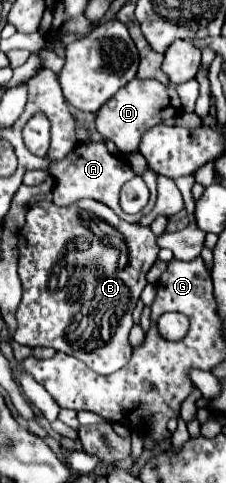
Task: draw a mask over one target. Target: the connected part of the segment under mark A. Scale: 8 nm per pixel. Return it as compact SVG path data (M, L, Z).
M92 140L82 142L82 144L78 142L78 146L72 148L72 150L68 152L68 156L64 156L62 160L54 160L54 162L52 162L52 168L48 168L48 172L50 172L50 176L52 176L54 182L56 182L54 188L52 188L52 202L54 202L56 206L68 206L68 204L74 204L74 202L82 200L82 198L94 198L94 200L98 200L98 202L110 206L122 220L126 220L126 222L138 222L142 216L146 216L146 214L154 208L154 202L156 202L156 174L154 174L152 170L148 170L148 172L144 174L144 182L146 182L146 186L148 186L148 190L150 190L150 202L148 202L148 206L146 206L142 212L132 214L132 216L126 214L126 212L120 208L120 204L118 204L120 188L122 188L128 180L134 178L134 172L132 172L132 168L128 166L126 160L122 160L120 156L112 156L112 154L106 150L106 144L104 144L104 142L92 142Z

